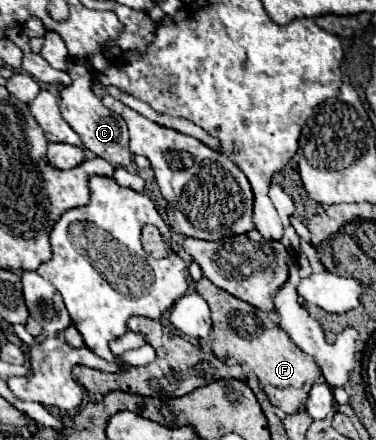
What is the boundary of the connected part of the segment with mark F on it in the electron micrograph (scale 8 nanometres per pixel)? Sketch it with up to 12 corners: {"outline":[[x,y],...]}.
{"outline":[[204,277],[209,341],[258,375],[284,413],[304,407],[316,361],[272,321]]}

